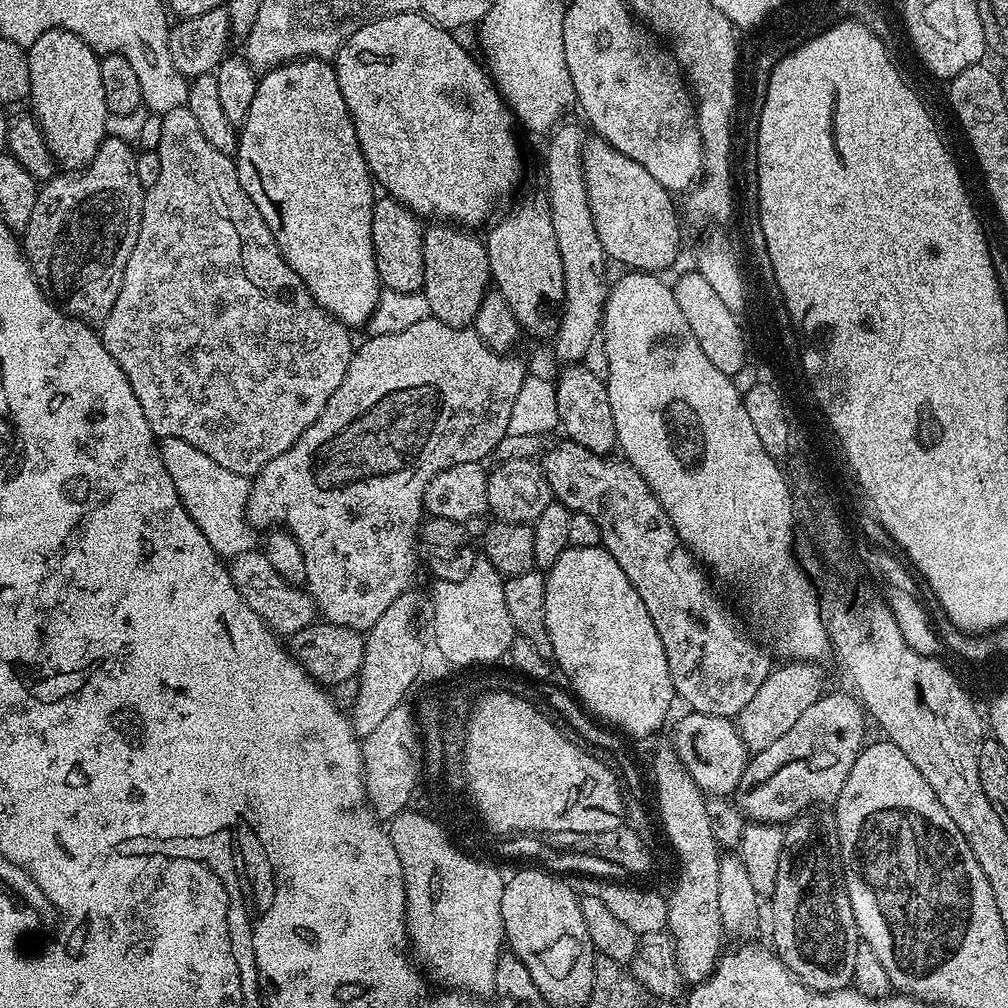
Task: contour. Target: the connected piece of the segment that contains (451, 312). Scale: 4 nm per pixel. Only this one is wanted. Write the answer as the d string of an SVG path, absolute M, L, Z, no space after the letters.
M432 222L424 230L424 286L422 291L428 303L429 313L435 319L446 322L446 326L451 328L467 328L475 325L484 293L489 291L492 284L488 245L481 237L479 240L476 234L475 231L463 226L453 226L448 222Z

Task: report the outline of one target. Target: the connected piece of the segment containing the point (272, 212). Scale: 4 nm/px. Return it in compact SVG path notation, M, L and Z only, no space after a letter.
M301 58L263 73L256 82L250 114L246 114L244 123L239 125L234 159L242 190L246 190L250 202L258 206L258 214L262 214L266 226L270 226L278 250L294 274L302 278L318 306L349 329L367 325L382 291L370 234L372 208L378 196L372 193L372 172L358 146L354 122L346 98L342 98L335 67L327 60Z

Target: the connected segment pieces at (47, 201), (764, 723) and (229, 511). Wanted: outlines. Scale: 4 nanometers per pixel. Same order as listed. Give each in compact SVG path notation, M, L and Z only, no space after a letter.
M105 135L104 141L98 146L94 158L83 168L73 171L68 176L53 175L40 188L38 198L34 202L34 211L30 213L30 222L25 226L22 233L22 247L27 255L28 264L32 267L32 277L38 282L38 286L44 295L68 315L76 317L77 320L85 322L103 322L108 319L110 310L114 310L114 302L118 302L118 290L122 290L122 274L126 270L126 262L130 262L130 254L138 242L138 230L140 229L140 219L142 218L142 206L144 205L144 194L146 189L138 182L138 170L136 169L137 153L132 152L133 145L123 140Z
M788 662L773 667L771 674L766 678L766 682L758 688L758 694L742 706L740 713L734 717L734 723L742 742L748 748L749 753L755 754L766 750L766 746L782 734L787 734L790 726L798 722L798 717L803 714L809 706L814 706L821 696L825 695L824 672L820 669L821 665L816 662Z
M163 438L158 447L162 466L166 466L166 474L170 474L170 482L174 482L174 490L178 490L182 506L198 530L206 534L206 542L210 542L217 556L231 558L253 551L255 544L252 543L257 533L246 514L249 477L234 474L234 470L226 470L226 466L218 466L214 458L202 454L202 450L190 446L182 438Z

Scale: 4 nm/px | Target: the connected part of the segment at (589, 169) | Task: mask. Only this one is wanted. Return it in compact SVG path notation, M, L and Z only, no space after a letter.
M597 135L585 139L584 142L584 177L586 178L586 194L590 198L590 212L594 214L595 229L598 230L598 242L602 242L602 250L609 261L617 260L618 263L625 264L625 269L649 274L663 273L663 268L668 268L675 262L676 255L680 252L680 220L676 217L676 204L672 201L675 200L673 193L667 192L662 182L656 181L645 168L638 166L638 162L634 162L632 158L626 158L626 154L614 150L614 146L610 146L601 136Z

